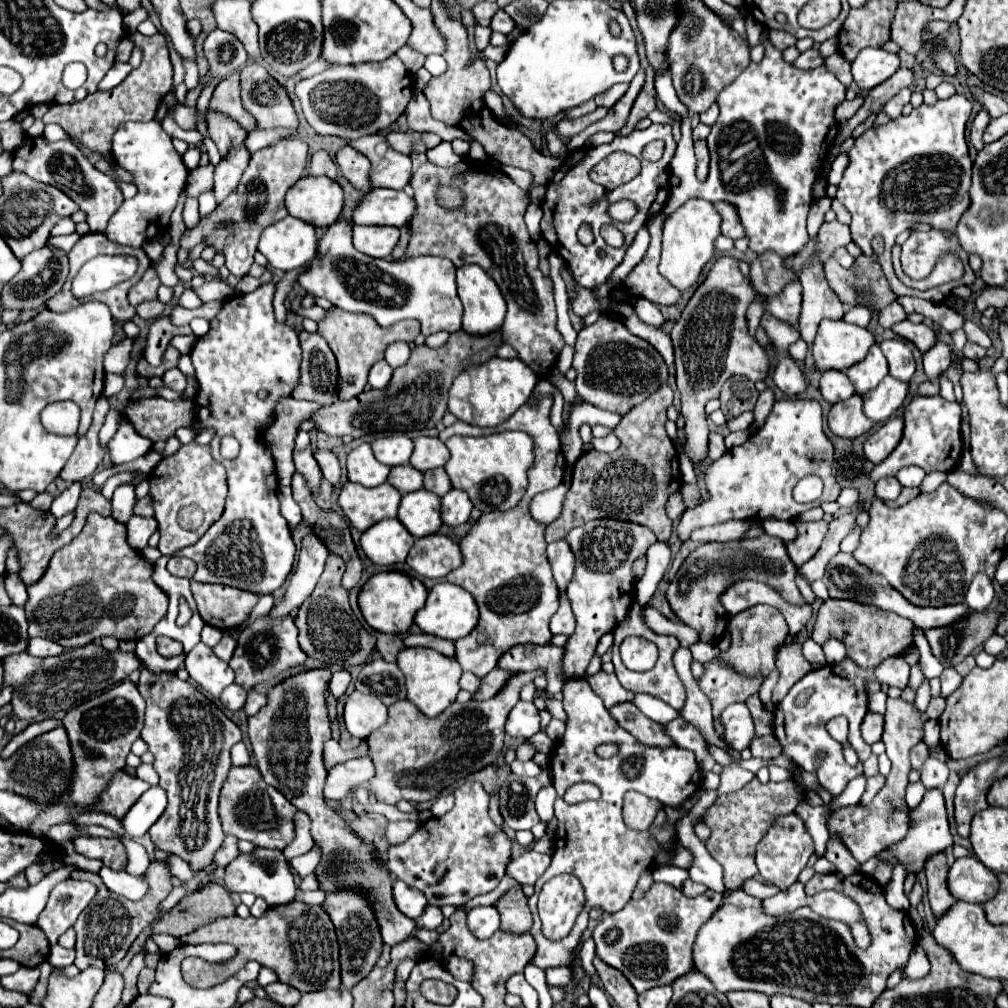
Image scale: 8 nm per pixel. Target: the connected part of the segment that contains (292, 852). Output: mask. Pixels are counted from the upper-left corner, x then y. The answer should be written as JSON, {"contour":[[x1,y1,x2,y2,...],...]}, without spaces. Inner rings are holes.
{"contour":[[296,812,294,824,296,824,296,836,294,836,292,844,288,848,284,848,284,856,288,860,292,860,294,856,306,854,314,846,312,838,310,838,310,816,304,812]]}

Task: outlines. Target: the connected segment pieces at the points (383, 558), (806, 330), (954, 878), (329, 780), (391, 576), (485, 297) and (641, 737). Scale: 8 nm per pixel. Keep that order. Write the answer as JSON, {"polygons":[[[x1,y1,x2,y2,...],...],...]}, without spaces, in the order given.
{"polygons":[[[384,518,362,534,364,554,378,566,392,566,406,560,414,536,402,526,398,518]],[[808,262,804,266,804,272,800,272,798,280,804,288,798,328,800,328,800,336,804,338,804,342,812,344,820,320,824,318,840,320,846,310,840,298,832,292,828,282,824,280,822,262]],[[974,854,958,858,948,870,948,888,956,900,984,904,998,892,996,874]],[[366,756,338,764,327,774,323,790,326,800,334,800,334,802,344,800,352,788,368,782,372,778,372,772,374,772,372,762]],[[380,572,374,574,360,590,358,604,366,622,378,632,404,634,414,622,414,614,424,606,428,596,426,586,418,578,410,578,400,572]],[[476,264,460,266,456,270,456,282,458,282,458,296,464,306,462,328,466,332,492,332,492,328,496,328,496,324,504,322,506,302,502,298,502,292,496,286,496,282,480,266,476,266]],[[618,704,616,708,610,710,610,714,624,730,628,730,638,742,646,746,670,746,672,744,672,740,664,736,662,726,650,720,648,716,644,716,634,704]]]}

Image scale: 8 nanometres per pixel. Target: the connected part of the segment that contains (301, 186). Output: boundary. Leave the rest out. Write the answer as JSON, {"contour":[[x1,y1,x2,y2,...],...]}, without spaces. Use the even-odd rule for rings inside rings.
{"contour":[[326,176,300,178,286,196,288,214,316,228,332,226,342,212,344,190]]}

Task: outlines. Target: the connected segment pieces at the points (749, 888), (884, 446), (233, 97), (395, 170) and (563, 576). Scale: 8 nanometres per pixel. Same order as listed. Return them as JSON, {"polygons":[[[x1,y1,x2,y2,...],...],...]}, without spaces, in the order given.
{"polygons":[[[748,878,748,880,744,880,742,890,744,890,746,894,752,894,752,896,760,898,760,900,770,898,770,896,774,896,774,894,778,892,776,886,772,886,772,884,764,884,764,882,756,880,756,878]],[[900,416,886,420,874,434,870,434,864,442,864,452,868,460,880,464,900,442,904,430,904,420]],[[238,74,228,76,216,86,214,96,210,100,210,108,218,108,220,112,228,112,228,116,232,116,234,120,240,120,240,124,244,124,246,132,252,132,256,122,252,120,252,116,248,116,248,112,242,106,240,80,238,78,240,78]],[[372,134,358,140,346,140,348,146,362,152,370,162,370,178,378,188,402,190,412,174,410,156,404,156,388,146,384,134]],[[564,540,552,542,552,544,548,544,548,560,550,560,552,574,554,574,558,588,566,590,568,580,572,578,572,564,574,564,572,550,568,548,568,544]]]}

